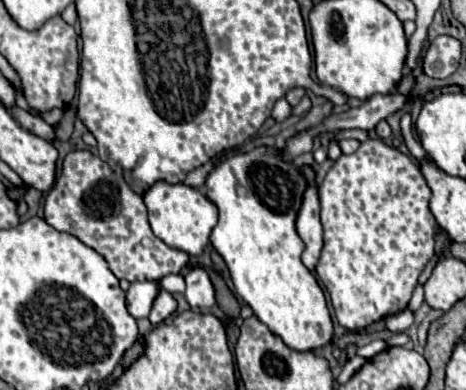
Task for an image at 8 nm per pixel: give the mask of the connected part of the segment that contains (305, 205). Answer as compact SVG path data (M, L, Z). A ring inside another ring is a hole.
M301 166L299 172L307 178L307 190L303 192L303 202L297 214L297 234L305 242L303 250L303 264L315 272L315 264L319 260L319 252L323 248L323 228L319 220L319 196L315 188L315 170L311 166Z

